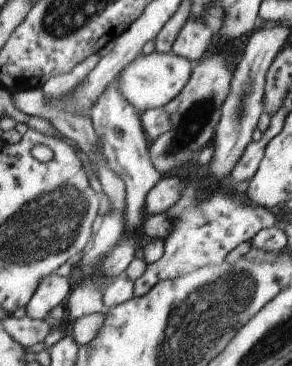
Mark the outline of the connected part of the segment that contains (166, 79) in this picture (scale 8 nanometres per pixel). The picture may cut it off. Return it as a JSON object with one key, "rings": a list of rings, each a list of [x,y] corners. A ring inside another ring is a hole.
{"rings":[[[155,49],[148,55],[140,55],[125,67],[119,75],[119,88],[121,94],[137,109],[143,113],[152,108],[164,107],[170,103],[184,86],[190,81],[193,69],[190,61],[173,51],[162,53]]]}

